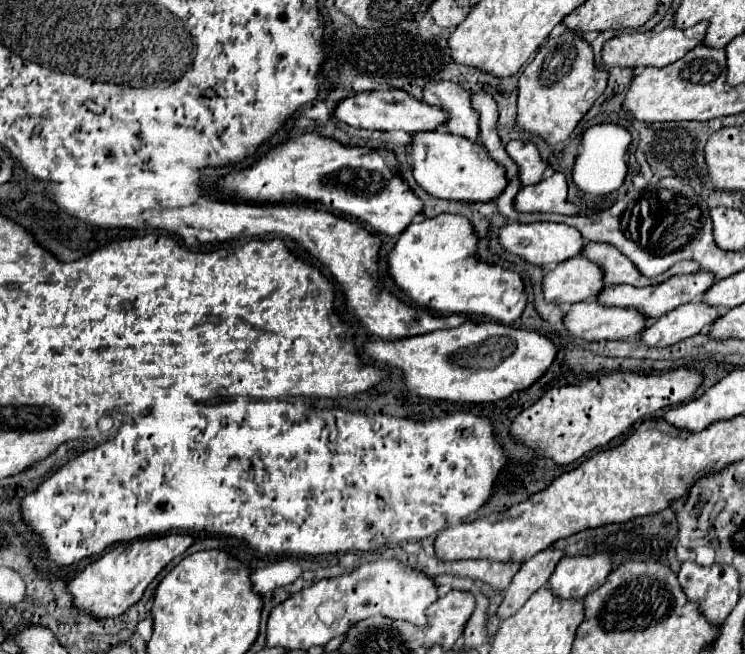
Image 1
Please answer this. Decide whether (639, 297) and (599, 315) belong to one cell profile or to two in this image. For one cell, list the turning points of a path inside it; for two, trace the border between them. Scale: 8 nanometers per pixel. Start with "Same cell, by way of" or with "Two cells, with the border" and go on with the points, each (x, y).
Two cells, with the border (595, 300), (596, 302), (599, 302), (602, 306), (636, 309), (640, 314), (642, 314), (642, 316), (644, 316), (644, 318), (648, 322)

